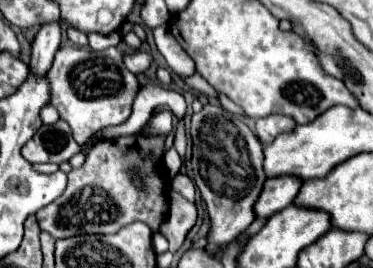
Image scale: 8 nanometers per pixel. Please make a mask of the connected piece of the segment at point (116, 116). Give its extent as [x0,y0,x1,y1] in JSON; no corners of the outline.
[48,46,140,144]

